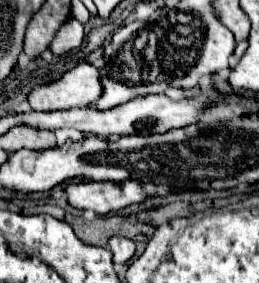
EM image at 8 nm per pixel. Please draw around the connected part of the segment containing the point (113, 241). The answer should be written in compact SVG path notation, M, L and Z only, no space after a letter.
M110 237L108 247L114 253L114 263L124 265L134 255L134 241L128 237Z

